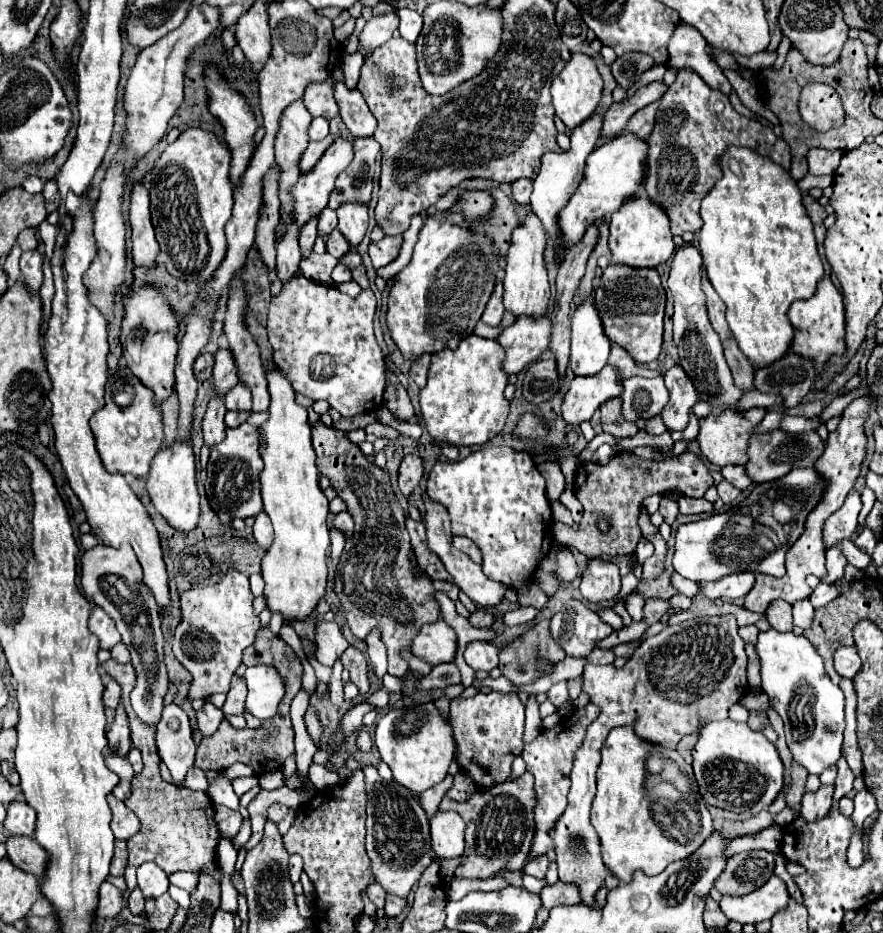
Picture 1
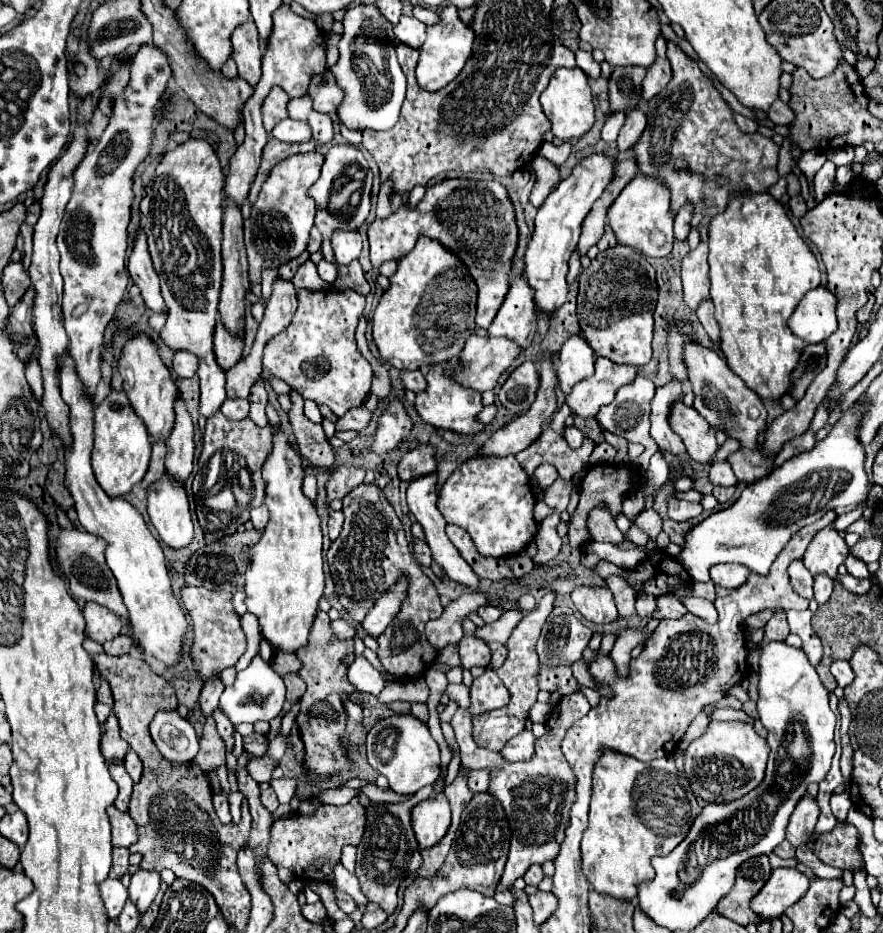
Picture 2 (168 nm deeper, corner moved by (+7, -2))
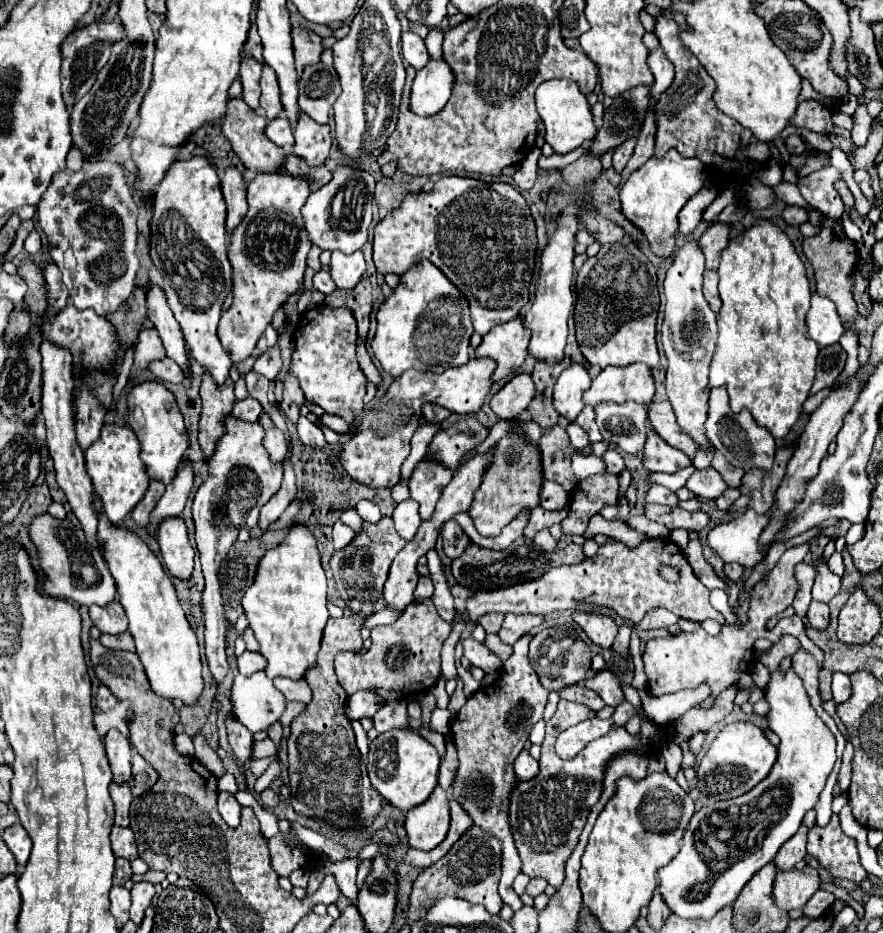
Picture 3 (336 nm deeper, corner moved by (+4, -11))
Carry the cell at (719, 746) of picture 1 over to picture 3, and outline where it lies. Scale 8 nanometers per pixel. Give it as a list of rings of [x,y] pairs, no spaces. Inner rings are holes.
[[[734,722],[718,732],[710,750],[698,764],[696,788],[712,800],[732,800],[750,792],[768,776],[776,762],[776,748],[764,738],[762,730],[750,722]]]

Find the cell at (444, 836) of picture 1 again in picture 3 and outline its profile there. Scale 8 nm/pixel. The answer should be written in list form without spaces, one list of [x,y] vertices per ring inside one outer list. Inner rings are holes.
[[[436,788],[432,796],[412,808],[406,818],[404,826],[408,832],[408,844],[416,850],[432,850],[436,848],[448,834],[450,826],[450,808],[448,808],[448,794],[444,788]]]

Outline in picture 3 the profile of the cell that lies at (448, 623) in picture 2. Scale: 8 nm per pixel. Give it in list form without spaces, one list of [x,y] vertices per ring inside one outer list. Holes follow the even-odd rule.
[[[646,540],[638,548],[628,548],[622,542],[602,544],[594,558],[586,558],[580,564],[572,566],[556,566],[550,568],[544,576],[498,588],[498,590],[482,590],[472,594],[466,600],[466,612],[470,622],[478,622],[486,612],[514,612],[514,614],[548,614],[554,610],[570,610],[576,608],[576,602],[588,602],[598,606],[614,608],[622,618],[630,622],[640,622],[644,614],[652,608],[666,608],[674,612],[678,618],[702,622],[706,618],[714,618],[716,622],[724,622],[724,616],[710,606],[710,590],[694,576],[684,552],[670,540]],[[660,566],[678,568],[678,582],[668,582],[660,574]]]

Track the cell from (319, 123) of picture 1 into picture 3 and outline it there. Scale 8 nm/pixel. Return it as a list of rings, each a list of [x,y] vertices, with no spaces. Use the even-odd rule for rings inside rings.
[[[276,118],[276,120],[270,120],[266,124],[266,136],[278,144],[280,148],[284,150],[292,150],[294,146],[294,134],[292,134],[292,126],[286,118]]]

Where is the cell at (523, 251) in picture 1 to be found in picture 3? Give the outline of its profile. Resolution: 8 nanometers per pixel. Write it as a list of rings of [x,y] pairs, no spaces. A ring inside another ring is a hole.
[[[516,316],[510,322],[492,328],[492,332],[488,332],[482,338],[476,356],[488,356],[498,362],[494,382],[508,380],[526,360],[528,342],[530,342],[530,330],[524,326],[524,318]]]

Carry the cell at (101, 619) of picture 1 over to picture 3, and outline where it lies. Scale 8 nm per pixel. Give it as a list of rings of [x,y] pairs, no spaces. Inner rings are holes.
[[[114,600],[112,604],[100,608],[100,606],[90,606],[90,618],[94,622],[94,626],[102,632],[102,634],[122,634],[128,630],[128,620],[124,616],[124,608],[118,600]]]

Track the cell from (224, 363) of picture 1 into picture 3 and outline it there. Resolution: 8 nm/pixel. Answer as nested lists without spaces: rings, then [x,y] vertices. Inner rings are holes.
[[[286,170],[282,172],[260,172],[248,186],[248,214],[240,222],[240,228],[236,228],[230,248],[228,248],[228,260],[234,268],[234,304],[222,312],[222,318],[218,322],[218,338],[222,346],[228,350],[230,360],[234,364],[246,360],[252,350],[256,348],[258,338],[264,334],[268,322],[272,320],[272,314],[278,310],[278,306],[284,304],[284,300],[298,290],[298,284],[304,278],[306,268],[306,256],[310,252],[310,238],[308,230],[304,228],[304,218],[300,208],[304,206],[306,198],[310,194],[310,182],[304,176],[292,176]]]

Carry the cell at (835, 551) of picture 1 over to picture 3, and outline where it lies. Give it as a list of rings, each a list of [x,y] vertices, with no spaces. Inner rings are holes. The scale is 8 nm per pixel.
[[[814,600],[814,602],[810,604],[806,616],[808,616],[808,620],[810,620],[810,626],[814,626],[814,628],[826,628],[826,626],[828,626],[828,620],[830,620],[828,604]]]

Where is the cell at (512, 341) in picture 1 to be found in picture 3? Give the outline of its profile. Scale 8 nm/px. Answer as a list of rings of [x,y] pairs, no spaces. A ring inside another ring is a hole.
[[[470,356],[470,360],[464,364],[464,366],[456,366],[456,368],[448,368],[446,372],[442,374],[432,374],[432,372],[418,372],[418,370],[412,370],[412,372],[404,372],[404,376],[396,378],[392,382],[392,386],[388,388],[388,392],[382,396],[382,398],[376,398],[368,410],[364,410],[364,416],[360,416],[360,426],[354,430],[354,438],[348,440],[344,446],[342,446],[342,452],[340,452],[340,460],[344,464],[344,468],[348,470],[348,474],[352,478],[356,478],[358,482],[364,482],[364,484],[370,484],[374,488],[380,488],[380,486],[394,486],[398,480],[400,480],[400,466],[402,462],[406,460],[406,456],[410,454],[410,438],[416,430],[416,426],[420,424],[418,418],[422,414],[422,404],[424,402],[434,402],[434,404],[440,404],[440,406],[446,406],[448,410],[454,410],[458,414],[468,414],[468,412],[478,412],[494,384],[492,380],[492,374],[496,370],[496,362],[492,358],[478,358],[478,356]]]

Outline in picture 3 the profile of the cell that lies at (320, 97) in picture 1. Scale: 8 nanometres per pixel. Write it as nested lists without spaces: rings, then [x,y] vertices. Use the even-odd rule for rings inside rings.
[[[300,112],[298,122],[294,126],[294,154],[304,158],[310,166],[318,166],[328,158],[332,148],[332,134],[328,124],[316,124]]]

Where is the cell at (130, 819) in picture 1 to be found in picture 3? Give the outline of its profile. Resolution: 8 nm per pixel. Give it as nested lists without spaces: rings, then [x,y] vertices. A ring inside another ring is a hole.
[[[112,828],[110,834],[112,840],[112,850],[116,856],[126,858],[126,860],[136,860],[138,858],[138,848],[136,848],[136,840],[134,840],[134,832],[130,828]]]

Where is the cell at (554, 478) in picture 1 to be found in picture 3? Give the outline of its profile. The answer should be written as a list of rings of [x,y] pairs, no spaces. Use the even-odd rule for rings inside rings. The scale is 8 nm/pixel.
[[[558,424],[548,428],[542,434],[538,448],[540,448],[540,462],[542,462],[544,478],[560,484],[564,490],[570,492],[576,486],[576,478],[572,476],[568,456],[572,456],[572,452],[578,452],[578,450],[574,450],[568,444],[566,430]]]

